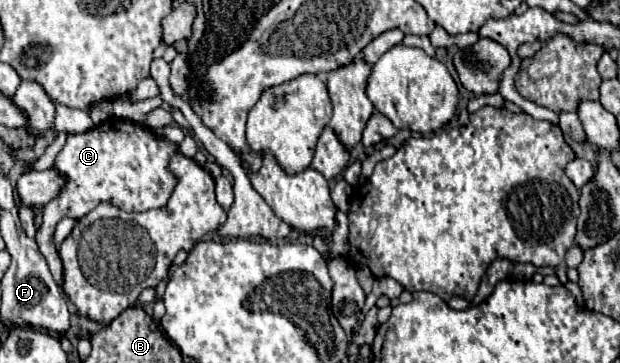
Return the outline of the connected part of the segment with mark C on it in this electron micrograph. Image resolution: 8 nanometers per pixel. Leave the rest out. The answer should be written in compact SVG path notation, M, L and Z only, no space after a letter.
M110 116L106 122L84 134L68 136L64 148L54 160L54 168L64 176L64 186L58 196L44 206L40 232L36 234L40 252L46 256L50 272L58 284L62 284L62 262L50 242L56 224L68 214L88 214L100 202L110 202L124 212L144 212L166 206L178 182L168 168L174 154L178 154L178 144L156 136L154 130L142 124L116 120L116 116Z

